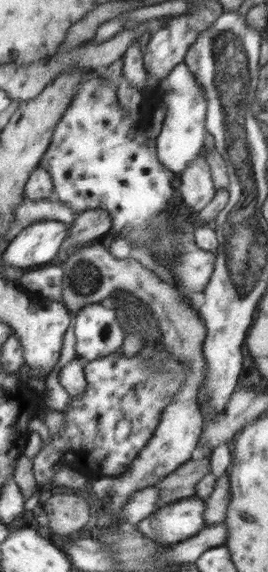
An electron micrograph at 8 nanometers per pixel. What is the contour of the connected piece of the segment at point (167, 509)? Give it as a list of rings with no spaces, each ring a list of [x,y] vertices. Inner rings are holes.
[[[183,498],[159,507],[136,527],[157,543],[171,546],[197,535],[206,526],[206,511],[203,498]]]

